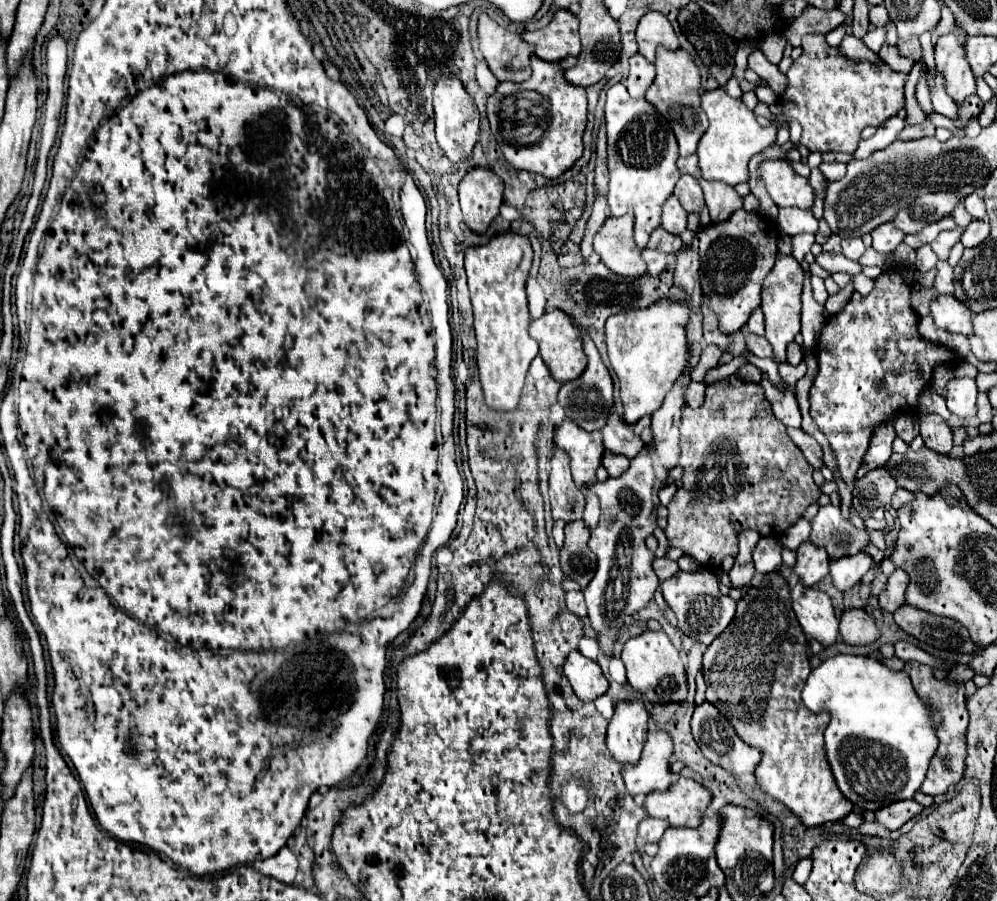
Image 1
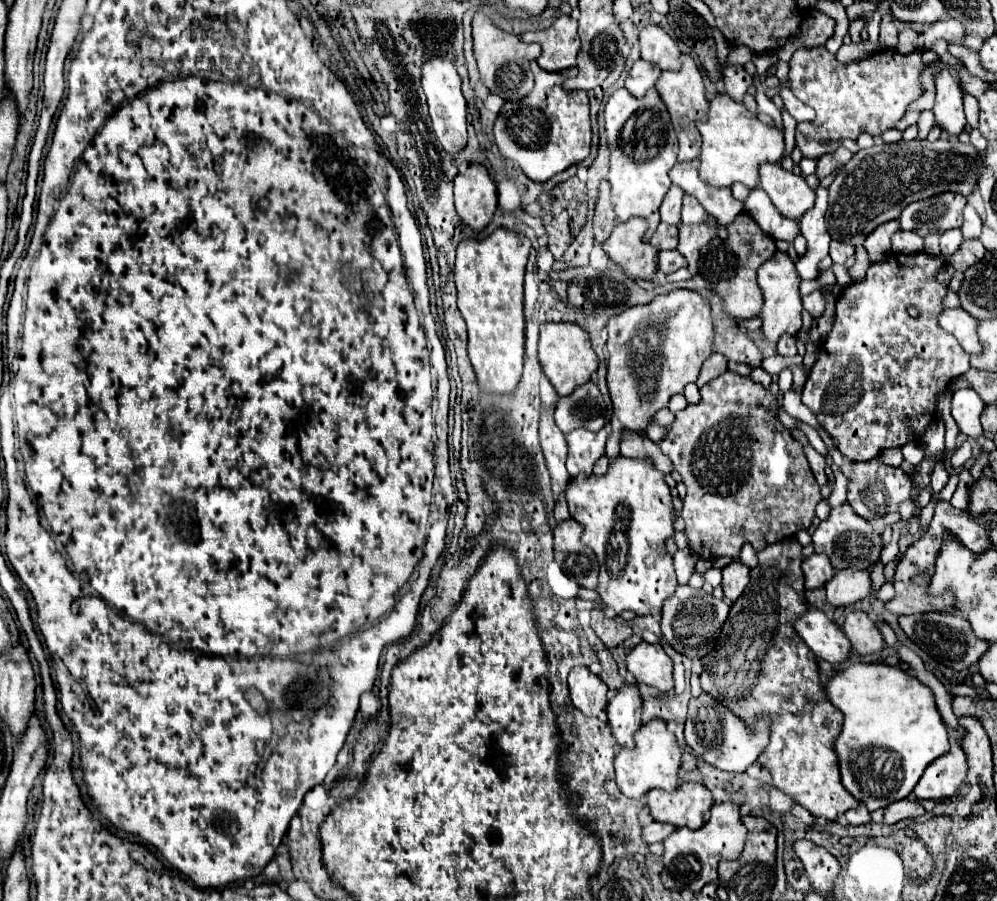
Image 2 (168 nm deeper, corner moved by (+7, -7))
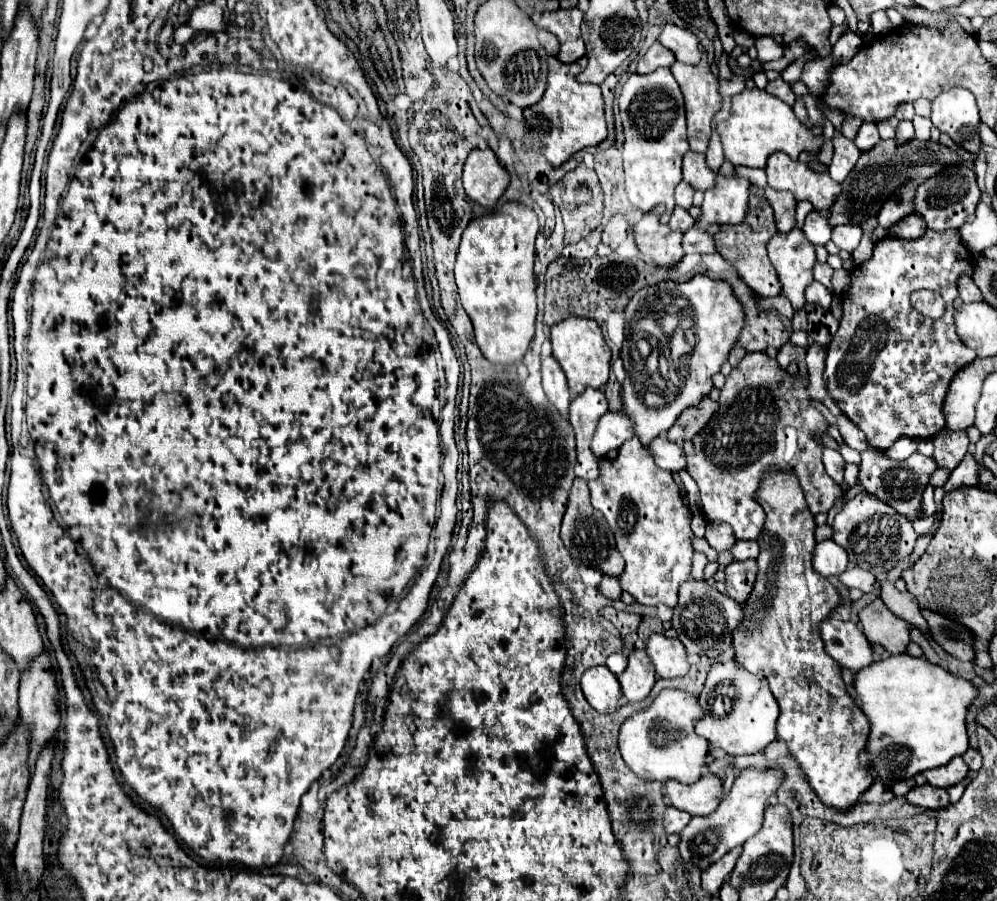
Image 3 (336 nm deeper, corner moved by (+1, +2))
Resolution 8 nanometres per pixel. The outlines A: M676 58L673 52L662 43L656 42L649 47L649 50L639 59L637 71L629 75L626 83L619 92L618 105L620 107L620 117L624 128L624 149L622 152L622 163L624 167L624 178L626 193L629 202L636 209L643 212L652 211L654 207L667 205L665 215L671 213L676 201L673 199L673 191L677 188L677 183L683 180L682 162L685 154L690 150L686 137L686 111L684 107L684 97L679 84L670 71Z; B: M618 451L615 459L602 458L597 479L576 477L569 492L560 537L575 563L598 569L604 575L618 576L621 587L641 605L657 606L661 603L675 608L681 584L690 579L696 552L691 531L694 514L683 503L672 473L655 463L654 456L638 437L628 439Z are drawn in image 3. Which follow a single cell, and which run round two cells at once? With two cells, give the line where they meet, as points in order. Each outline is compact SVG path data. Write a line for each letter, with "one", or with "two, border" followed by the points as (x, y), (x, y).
A: two, border (669, 68), (660, 67), (645, 74), (635, 72)
B: two, border (588, 480), (590, 502), (613, 533), (615, 546), (624, 562), (618, 576)

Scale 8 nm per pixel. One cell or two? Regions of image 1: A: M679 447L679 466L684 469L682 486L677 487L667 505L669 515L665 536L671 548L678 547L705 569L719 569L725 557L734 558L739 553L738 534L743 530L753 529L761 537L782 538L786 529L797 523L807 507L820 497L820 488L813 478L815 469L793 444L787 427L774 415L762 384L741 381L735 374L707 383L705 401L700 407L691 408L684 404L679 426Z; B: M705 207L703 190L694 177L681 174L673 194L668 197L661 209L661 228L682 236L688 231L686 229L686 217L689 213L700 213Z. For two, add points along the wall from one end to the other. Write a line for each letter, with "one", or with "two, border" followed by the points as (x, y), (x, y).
A: one
B: two, border (673, 193), (680, 203), (688, 213)

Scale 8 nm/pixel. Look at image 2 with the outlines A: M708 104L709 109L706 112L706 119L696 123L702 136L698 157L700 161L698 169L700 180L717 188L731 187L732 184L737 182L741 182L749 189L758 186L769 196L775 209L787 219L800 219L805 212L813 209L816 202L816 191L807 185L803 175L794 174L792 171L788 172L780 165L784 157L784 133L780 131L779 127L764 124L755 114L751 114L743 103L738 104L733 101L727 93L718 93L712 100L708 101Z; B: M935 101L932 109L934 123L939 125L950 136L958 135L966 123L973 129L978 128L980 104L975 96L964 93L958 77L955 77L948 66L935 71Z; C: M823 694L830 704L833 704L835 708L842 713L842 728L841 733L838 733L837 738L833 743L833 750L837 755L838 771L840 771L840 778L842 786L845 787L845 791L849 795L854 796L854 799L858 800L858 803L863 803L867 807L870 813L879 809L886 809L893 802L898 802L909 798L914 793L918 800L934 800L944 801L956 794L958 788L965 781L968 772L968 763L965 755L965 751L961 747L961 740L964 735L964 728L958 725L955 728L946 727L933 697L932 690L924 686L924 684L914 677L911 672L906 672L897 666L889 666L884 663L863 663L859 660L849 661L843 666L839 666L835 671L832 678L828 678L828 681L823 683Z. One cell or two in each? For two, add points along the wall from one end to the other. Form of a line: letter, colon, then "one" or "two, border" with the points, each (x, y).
A: two, border (779, 163), (763, 163), (757, 169), (757, 185)
B: two, border (964, 93), (962, 103), (966, 122)
C: two, border (947, 727), (949, 749), (939, 755), (923, 771), (912, 789), (913, 792)

